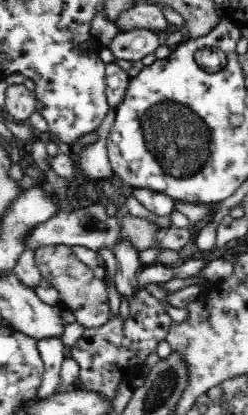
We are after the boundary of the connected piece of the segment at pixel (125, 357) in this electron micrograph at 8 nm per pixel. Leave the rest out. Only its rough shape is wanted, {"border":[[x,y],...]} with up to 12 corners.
{"border":[[139,291],[125,321],[87,328],[73,346],[77,387],[115,397],[172,323]]}

